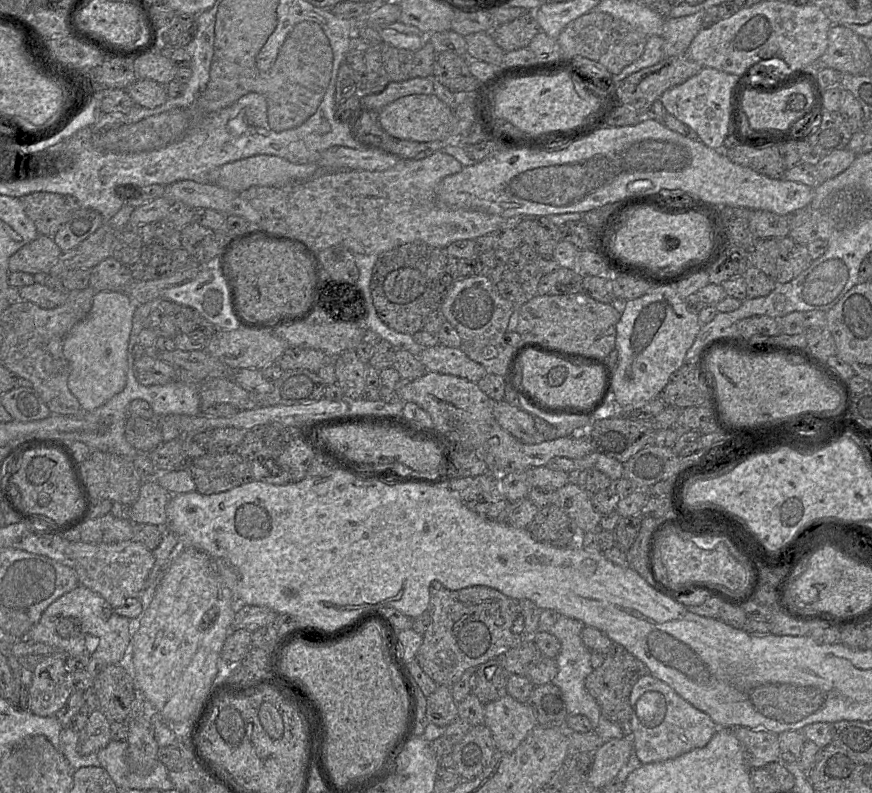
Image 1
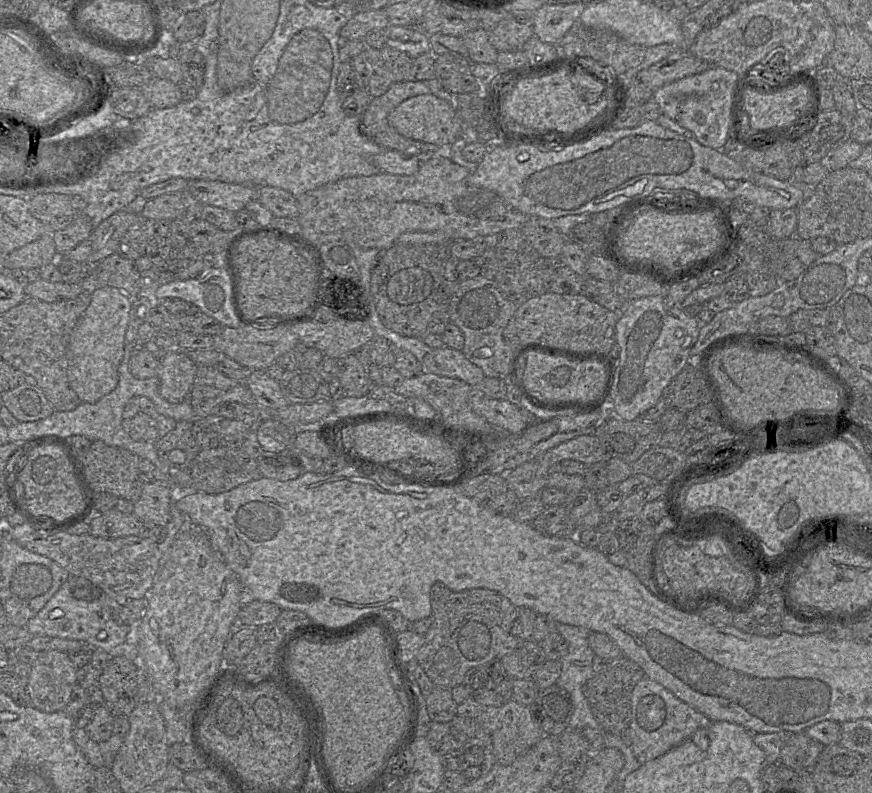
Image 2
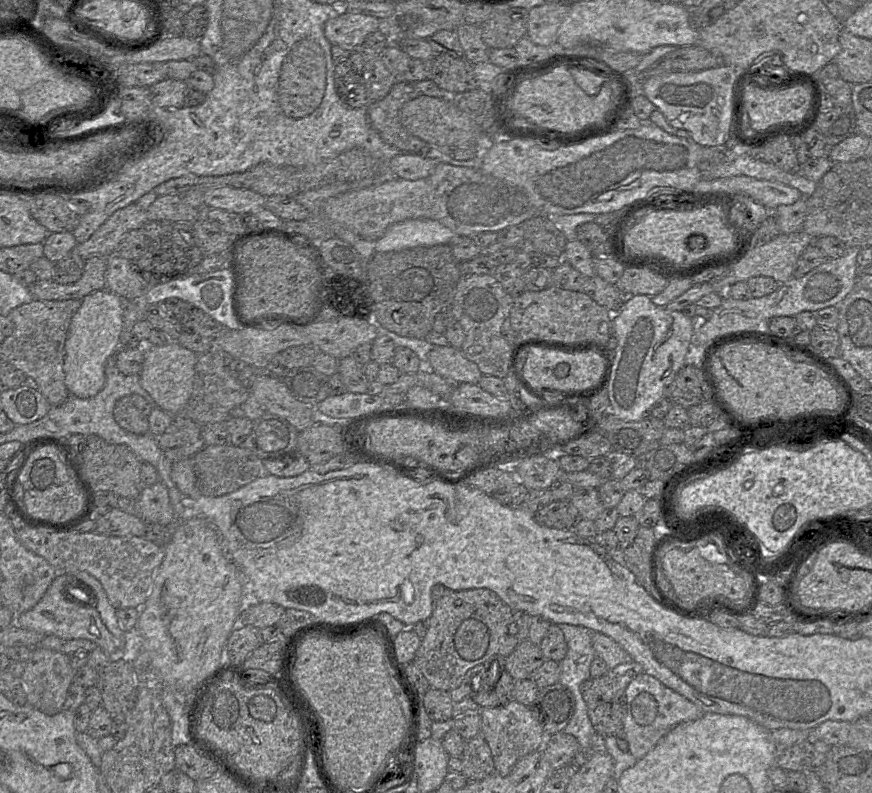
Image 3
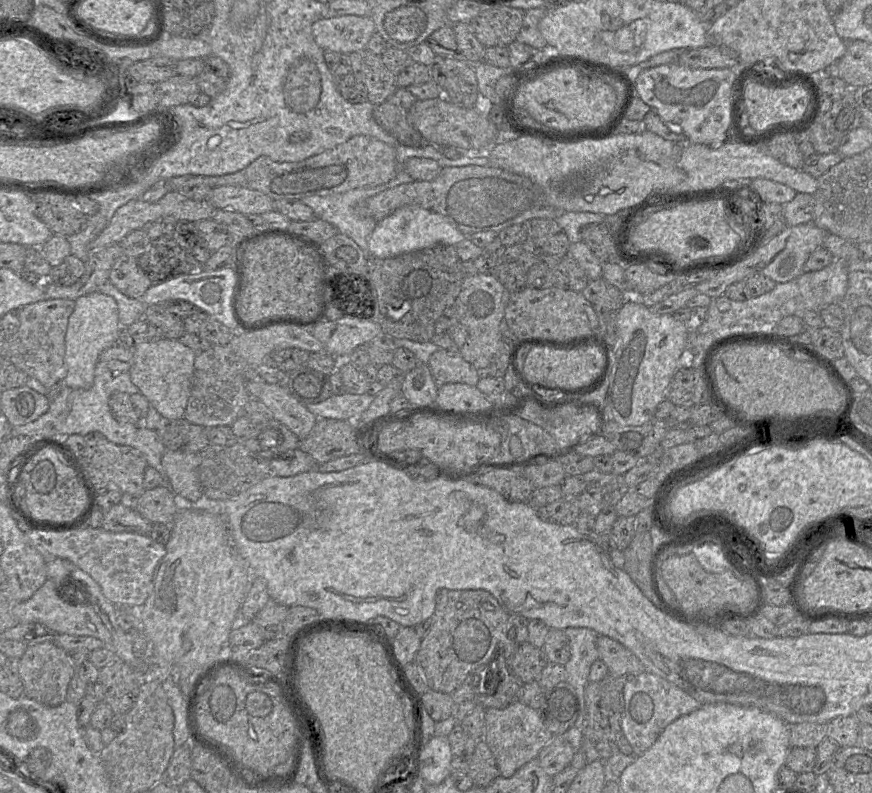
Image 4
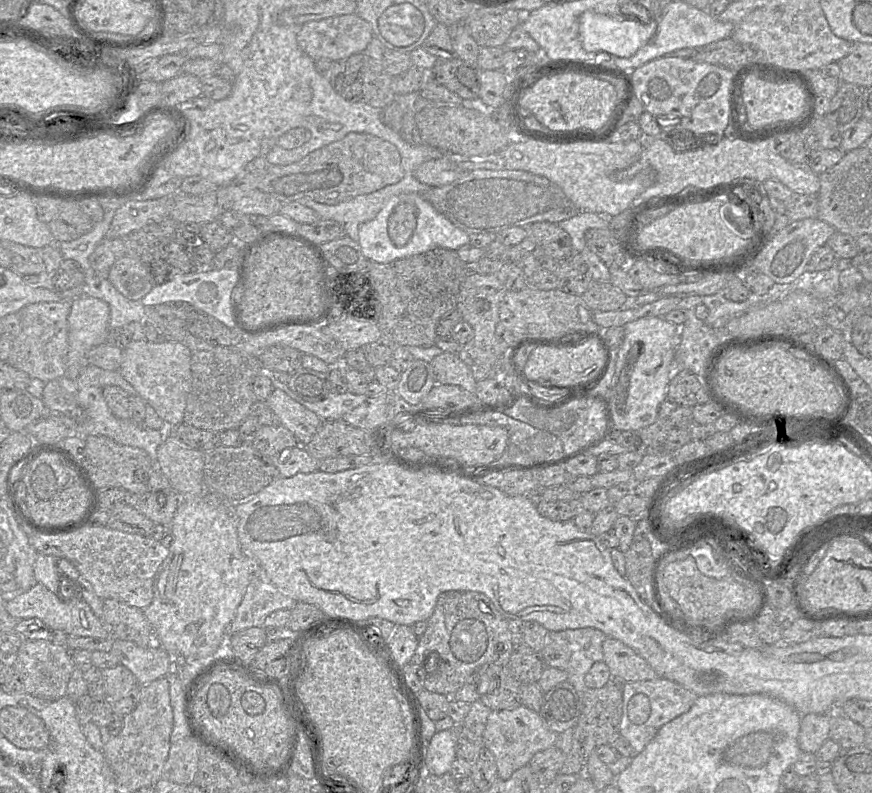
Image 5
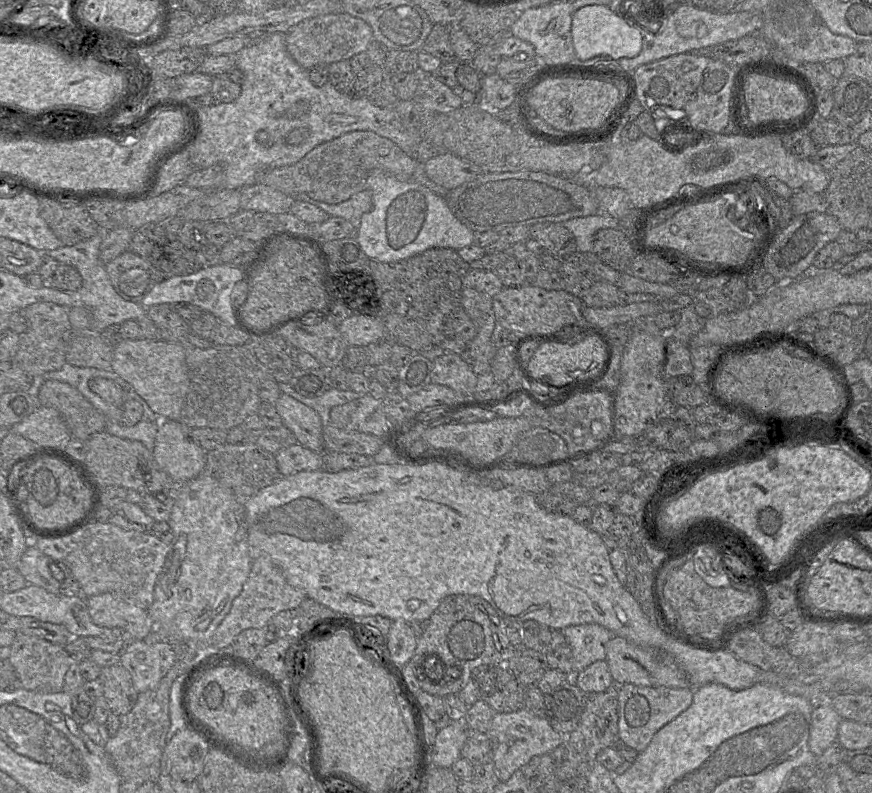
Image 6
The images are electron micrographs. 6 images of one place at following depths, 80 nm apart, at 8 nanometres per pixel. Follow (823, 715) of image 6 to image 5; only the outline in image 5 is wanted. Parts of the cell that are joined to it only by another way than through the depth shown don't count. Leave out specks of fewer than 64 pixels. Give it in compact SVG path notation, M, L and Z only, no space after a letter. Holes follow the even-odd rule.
M809 713L802 715L798 744L802 752L815 754L829 738L832 713Z

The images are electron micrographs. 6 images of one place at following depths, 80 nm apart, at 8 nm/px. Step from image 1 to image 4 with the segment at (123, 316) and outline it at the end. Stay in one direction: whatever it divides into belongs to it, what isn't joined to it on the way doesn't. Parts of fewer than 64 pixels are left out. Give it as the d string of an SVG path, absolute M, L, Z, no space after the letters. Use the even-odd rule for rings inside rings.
M99 291L81 296L75 301L65 336L65 378L63 384L72 389L88 389L94 381L100 355L116 344L120 331L118 306L114 298Z

